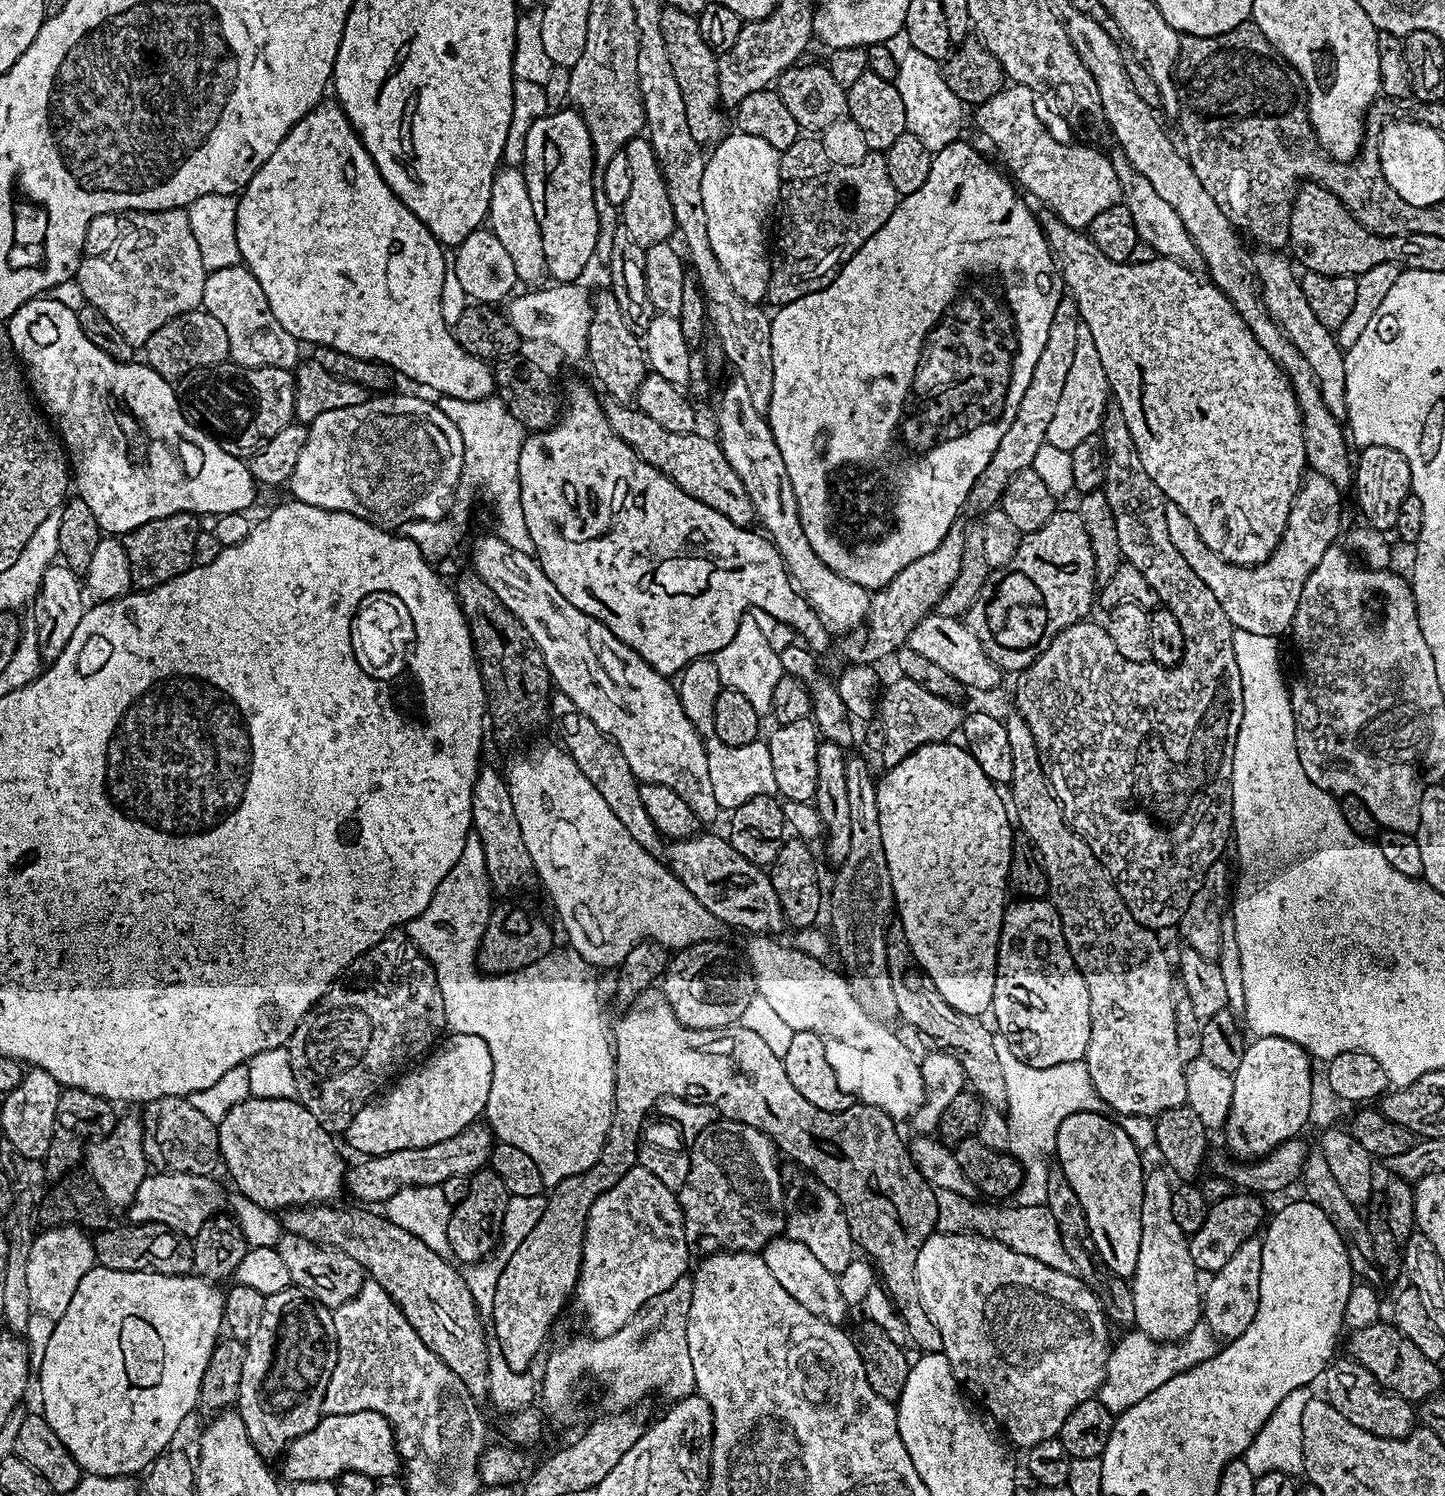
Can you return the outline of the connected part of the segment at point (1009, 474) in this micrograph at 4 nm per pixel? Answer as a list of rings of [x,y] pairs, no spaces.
[[[1061,296],[1058,307],[1054,310],[1054,318],[1050,322],[1050,330],[1046,334],[1046,346],[1042,346],[1042,354],[1034,365],[1030,386],[1026,386],[1026,394],[1022,394],[1022,402],[1018,402],[1018,414],[1014,414],[1014,422],[1010,422],[1006,434],[1002,434],[1002,442],[998,442],[994,458],[986,462],[986,470],[978,474],[968,495],[967,507],[973,508],[977,514],[989,512],[991,508],[999,505],[1000,497],[1003,496],[1008,483],[1018,473],[1031,469],[1034,454],[1038,454],[1038,450],[1046,443],[1054,410],[1058,410],[1058,398],[1062,398],[1066,377],[1070,374],[1070,365],[1074,363],[1074,349],[1078,347],[1078,330],[1081,327],[1078,306],[1071,296]]]

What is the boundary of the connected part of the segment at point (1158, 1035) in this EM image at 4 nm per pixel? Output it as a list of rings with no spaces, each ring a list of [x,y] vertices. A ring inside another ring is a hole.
[[[1018,714],[1007,717],[1004,725],[1006,735],[1010,737],[1010,758],[1014,762],[1010,808],[1019,831],[1030,838],[1037,854],[1040,855],[1040,861],[1044,864],[1048,879],[1047,899],[1056,907],[1056,913],[1062,922],[1066,946],[1082,978],[1086,978],[1086,990],[1090,990],[1090,1002],[1095,1008],[1095,1031],[1100,1033],[1107,1030],[1108,1012],[1125,1012],[1126,1015],[1132,1016],[1132,1040],[1093,1038],[1090,1046],[1086,1046],[1083,1062],[1088,1067],[1093,1088],[1103,1103],[1108,1108],[1112,1107],[1111,1111],[1118,1112],[1116,1114],[1121,1117],[1142,1115],[1155,1118],[1171,1108],[1185,1107],[1188,1099],[1184,1077],[1186,1068],[1178,1058],[1174,991],[1172,992],[1174,968],[1171,963],[1168,965],[1168,956],[1156,937],[1159,935],[1153,929],[1142,926],[1134,918],[1134,914],[1130,914],[1126,902],[1118,894],[1116,883],[1108,876],[1108,871],[1104,869],[1094,850],[1090,850],[1088,843],[1068,825],[1064,807],[1060,805],[1060,799],[1056,797],[1056,792],[1044,773],[1034,734],[1030,734],[1030,726],[1026,726],[1026,722]]]

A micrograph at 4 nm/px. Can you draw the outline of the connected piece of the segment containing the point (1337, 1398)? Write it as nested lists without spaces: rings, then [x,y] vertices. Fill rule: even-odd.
[[[1337,1359],[1323,1377],[1323,1395],[1328,1403],[1334,1406],[1334,1410],[1338,1410],[1338,1414],[1342,1414],[1342,1418],[1354,1422],[1354,1426],[1359,1426],[1362,1430],[1370,1430],[1370,1434],[1378,1438],[1405,1440],[1418,1424],[1416,1412],[1412,1409],[1415,1408],[1413,1401],[1383,1388],[1374,1374],[1370,1374],[1370,1370],[1366,1370],[1366,1366],[1362,1366],[1357,1360],[1343,1359]]]

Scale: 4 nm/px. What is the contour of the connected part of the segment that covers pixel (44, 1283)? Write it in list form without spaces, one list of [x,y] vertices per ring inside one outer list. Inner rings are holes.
[[[75,1226],[45,1228],[35,1237],[26,1269],[29,1302],[33,1313],[41,1312],[42,1315],[49,1316],[49,1321],[52,1322],[66,1314],[66,1306],[70,1306],[70,1298],[74,1298],[78,1282],[82,1282],[82,1278],[86,1278],[88,1271],[96,1264],[96,1251],[92,1241],[93,1237],[85,1229]]]

